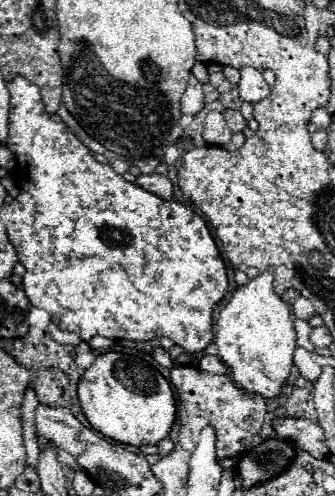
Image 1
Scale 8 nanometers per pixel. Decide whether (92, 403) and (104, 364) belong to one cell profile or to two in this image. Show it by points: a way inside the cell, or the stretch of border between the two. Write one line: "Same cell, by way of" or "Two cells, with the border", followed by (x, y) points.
Same cell, by way of (93, 403)

